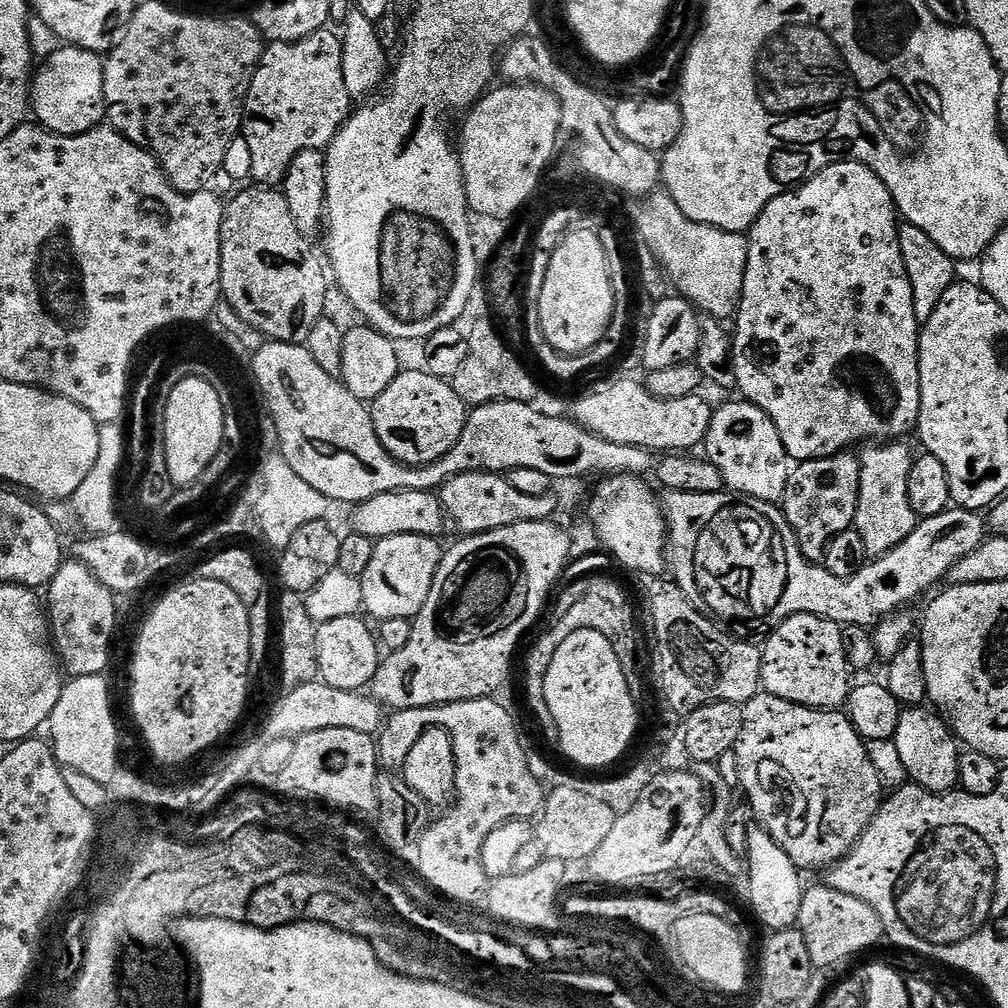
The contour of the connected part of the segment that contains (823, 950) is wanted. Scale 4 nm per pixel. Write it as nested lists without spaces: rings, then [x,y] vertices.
[[[827,886],[803,889],[798,929],[805,938],[806,949],[816,968],[831,965],[835,961],[851,961],[852,956],[875,946],[885,939],[884,927],[878,914],[862,898],[842,894]]]

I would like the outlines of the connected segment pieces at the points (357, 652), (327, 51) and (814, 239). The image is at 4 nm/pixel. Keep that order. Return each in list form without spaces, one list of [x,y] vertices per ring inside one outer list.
[[[359,615],[334,618],[317,627],[314,658],[320,667],[319,679],[325,684],[334,686],[334,690],[358,692],[367,689],[381,666],[382,648],[378,643],[377,633],[373,629],[372,632],[368,629],[367,619],[364,619],[365,621],[360,619]]]
[[[312,30],[309,31],[307,40],[302,40],[294,44],[277,44],[269,43],[264,49],[263,57],[260,61],[259,68],[252,76],[252,81],[248,87],[248,94],[244,98],[242,105],[242,138],[246,146],[250,146],[250,159],[252,162],[252,180],[260,186],[276,186],[283,181],[284,175],[290,170],[294,158],[306,150],[324,150],[332,143],[332,140],[340,128],[348,121],[349,116],[354,111],[354,101],[352,95],[346,90],[346,82],[342,78],[342,40],[339,35],[336,36],[329,30]]]
[[[840,160],[837,164],[831,164],[826,170],[822,170],[817,176],[811,176],[795,190],[782,193],[778,198],[774,198],[762,210],[762,214],[753,222],[751,228],[746,233],[748,242],[748,261],[746,262],[746,274],[744,275],[744,285],[742,286],[742,298],[740,308],[734,317],[736,332],[732,336],[732,373],[736,376],[735,387],[740,388],[739,395],[750,404],[758,405],[763,412],[778,426],[778,434],[782,438],[782,446],[788,451],[789,457],[793,461],[803,462],[806,460],[821,460],[827,456],[837,456],[839,452],[851,449],[852,444],[859,440],[864,442],[888,442],[893,438],[904,438],[908,431],[915,429],[920,422],[920,403],[922,402],[922,390],[920,389],[920,334],[922,331],[922,321],[914,314],[914,294],[910,286],[910,278],[906,274],[906,266],[902,262],[902,250],[900,249],[900,224],[898,223],[898,213],[896,203],[892,201],[890,190],[880,178],[868,169],[864,164],[859,164],[857,160]]]

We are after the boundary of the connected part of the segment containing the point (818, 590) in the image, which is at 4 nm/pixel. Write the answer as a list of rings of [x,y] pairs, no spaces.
[[[727,490],[723,492],[715,492],[714,494],[694,494],[693,492],[668,492],[662,500],[662,511],[666,521],[666,560],[670,565],[671,579],[680,587],[682,594],[686,594],[686,598],[694,607],[703,612],[709,618],[715,618],[717,621],[724,620],[765,620],[768,626],[775,626],[780,621],[801,612],[802,614],[810,614],[811,616],[821,616],[827,620],[833,620],[835,624],[841,626],[872,626],[884,619],[885,616],[891,616],[893,612],[903,609],[904,604],[908,604],[911,600],[916,600],[923,594],[927,588],[935,589],[938,580],[944,580],[947,577],[949,569],[958,563],[966,554],[970,554],[970,550],[974,550],[986,538],[986,520],[980,512],[967,512],[965,508],[955,506],[949,507],[947,512],[938,514],[937,516],[929,516],[921,519],[917,523],[916,529],[910,534],[910,538],[906,538],[898,546],[894,546],[885,556],[877,556],[869,559],[864,567],[860,568],[853,576],[846,578],[838,578],[834,574],[830,574],[819,563],[807,560],[802,554],[802,550],[796,541],[796,531],[792,529],[786,522],[783,507],[775,504],[767,504],[758,498],[750,498],[742,496]]]

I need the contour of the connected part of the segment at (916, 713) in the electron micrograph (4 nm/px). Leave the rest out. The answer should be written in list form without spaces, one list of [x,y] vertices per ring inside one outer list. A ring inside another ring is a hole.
[[[924,706],[905,707],[898,718],[894,739],[898,746],[898,754],[902,757],[902,766],[907,779],[911,783],[917,784],[919,788],[924,788],[928,792],[941,794],[953,791],[959,785],[958,758],[961,749],[951,728],[935,711]]]

